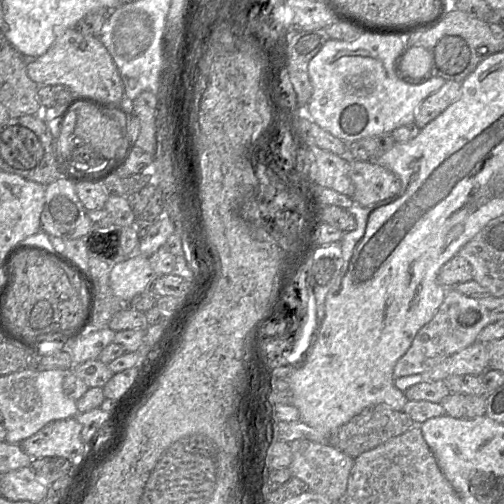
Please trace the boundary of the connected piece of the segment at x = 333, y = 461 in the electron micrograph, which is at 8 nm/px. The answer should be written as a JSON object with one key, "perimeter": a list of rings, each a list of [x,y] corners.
{"perimeter":[[[297,439],[289,444],[292,451],[292,462],[288,468],[292,477],[301,479],[308,485],[309,491],[325,495],[331,501],[344,500],[354,459],[330,444],[308,439]]]}

